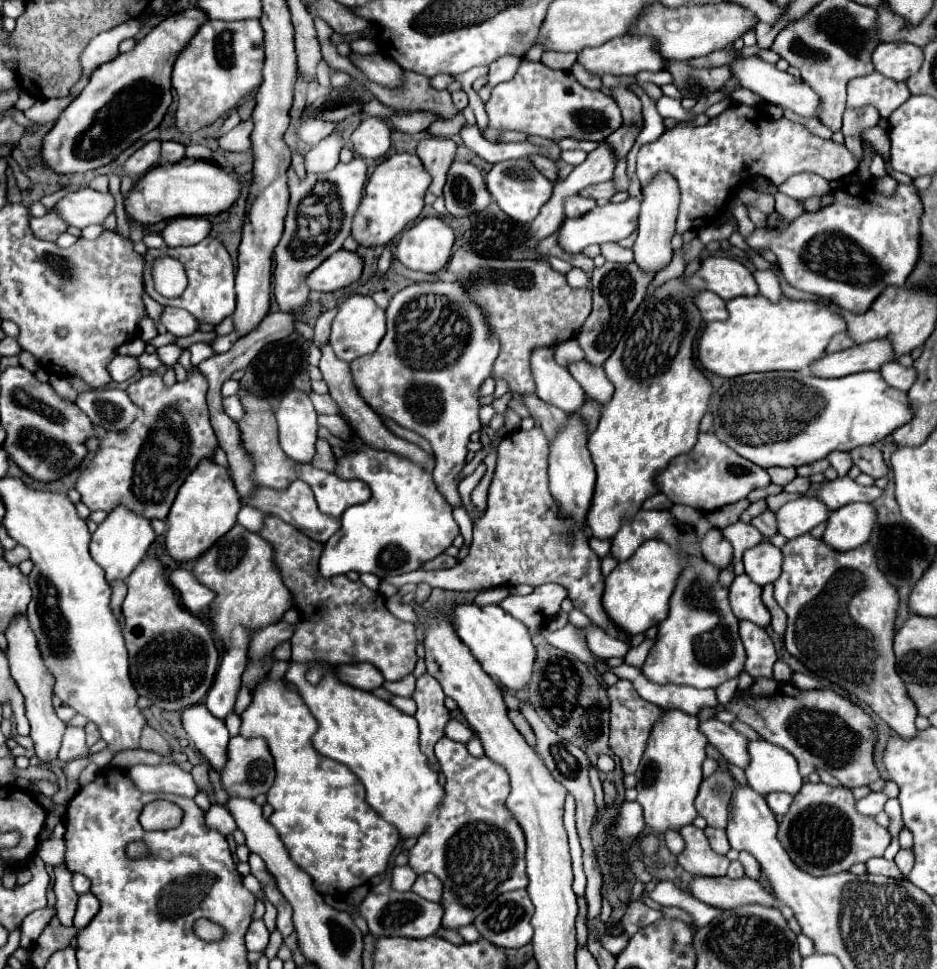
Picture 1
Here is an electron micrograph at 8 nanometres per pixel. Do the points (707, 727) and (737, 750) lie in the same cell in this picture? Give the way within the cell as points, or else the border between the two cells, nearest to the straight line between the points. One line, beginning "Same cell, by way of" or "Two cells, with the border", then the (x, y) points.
Same cell, by way of (724, 740), (736, 744)

